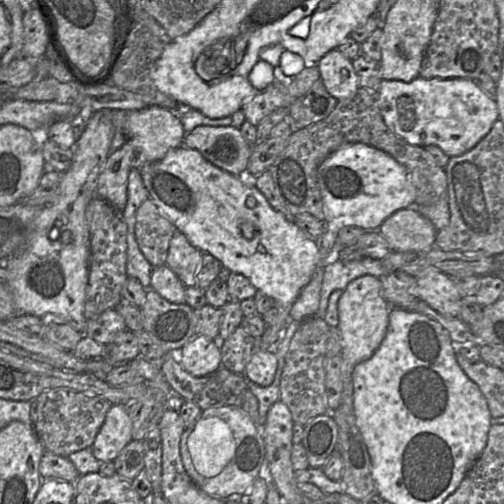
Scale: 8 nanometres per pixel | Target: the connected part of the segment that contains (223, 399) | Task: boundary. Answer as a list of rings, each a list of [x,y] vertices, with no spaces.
[[[168,352],[165,355],[160,362],[160,371],[172,390],[180,395],[184,401],[194,402],[201,410],[205,410],[209,407],[235,407],[246,413],[250,419],[257,424],[257,419],[259,417],[258,399],[249,389],[244,373],[234,373],[221,366],[214,372],[205,376],[194,377],[181,366],[178,353],[176,352]]]

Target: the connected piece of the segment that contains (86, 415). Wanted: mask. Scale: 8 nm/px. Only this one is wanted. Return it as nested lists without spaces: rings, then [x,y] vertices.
[[[51,388],[31,401],[33,428],[45,451],[68,457],[71,453],[91,447],[112,404],[97,394],[86,394],[69,388]]]

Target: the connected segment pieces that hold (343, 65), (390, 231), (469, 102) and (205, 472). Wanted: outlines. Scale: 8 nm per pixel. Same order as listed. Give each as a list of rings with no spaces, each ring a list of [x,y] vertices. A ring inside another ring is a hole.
[[[333,49],[325,54],[317,67],[326,90],[337,100],[353,97],[360,88],[359,77],[352,61],[339,49]],[[342,69],[348,71],[347,77],[341,74]]]
[[[417,205],[401,209],[388,217],[377,230],[394,252],[426,253],[435,245],[437,229],[430,219],[417,210]]]
[[[420,76],[410,82],[382,79],[377,91],[383,120],[394,134],[411,145],[421,147],[436,145],[448,157],[461,155],[474,148],[499,119],[495,98],[482,91],[470,79],[425,79]]]
[[[220,418],[198,420],[188,441],[196,471],[206,477],[217,476],[235,454],[235,440],[228,424]]]

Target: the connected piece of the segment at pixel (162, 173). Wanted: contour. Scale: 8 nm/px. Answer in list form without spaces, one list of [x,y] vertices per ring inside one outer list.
[[[184,145],[172,148],[168,150],[162,160],[148,163],[141,167],[140,174],[152,201],[161,213],[174,224],[176,229],[186,236],[188,241],[194,247],[201,250],[203,253],[208,253],[214,256],[221,262],[223,267],[229,269],[231,272],[244,275],[259,292],[262,292],[276,301],[275,307],[277,307],[277,317],[271,323],[266,325],[264,334],[258,339],[258,348],[267,350],[268,347],[278,339],[279,332],[283,328],[287,328],[290,321],[293,321],[289,316],[290,307],[299,296],[301,290],[310,282],[314,272],[320,264],[319,241],[310,239],[294,222],[287,220],[282,213],[276,211],[256,186],[247,185],[243,183],[238,176],[232,175],[213,165],[196,149],[187,148]]]

